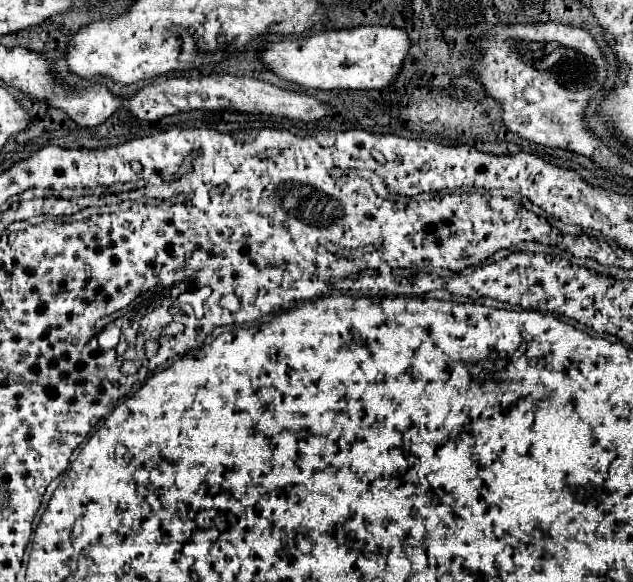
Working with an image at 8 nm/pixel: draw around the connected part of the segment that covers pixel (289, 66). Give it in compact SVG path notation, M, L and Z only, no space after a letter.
M359 26L353 30L333 30L333 32L319 32L299 40L283 40L277 44L269 44L265 52L261 52L261 60L269 66L277 76L285 80L293 80L303 88L319 88L319 90L333 90L333 88L347 88L347 90L383 90L387 84L391 86L401 70L403 60L409 54L409 36L405 30L389 28L389 26Z

